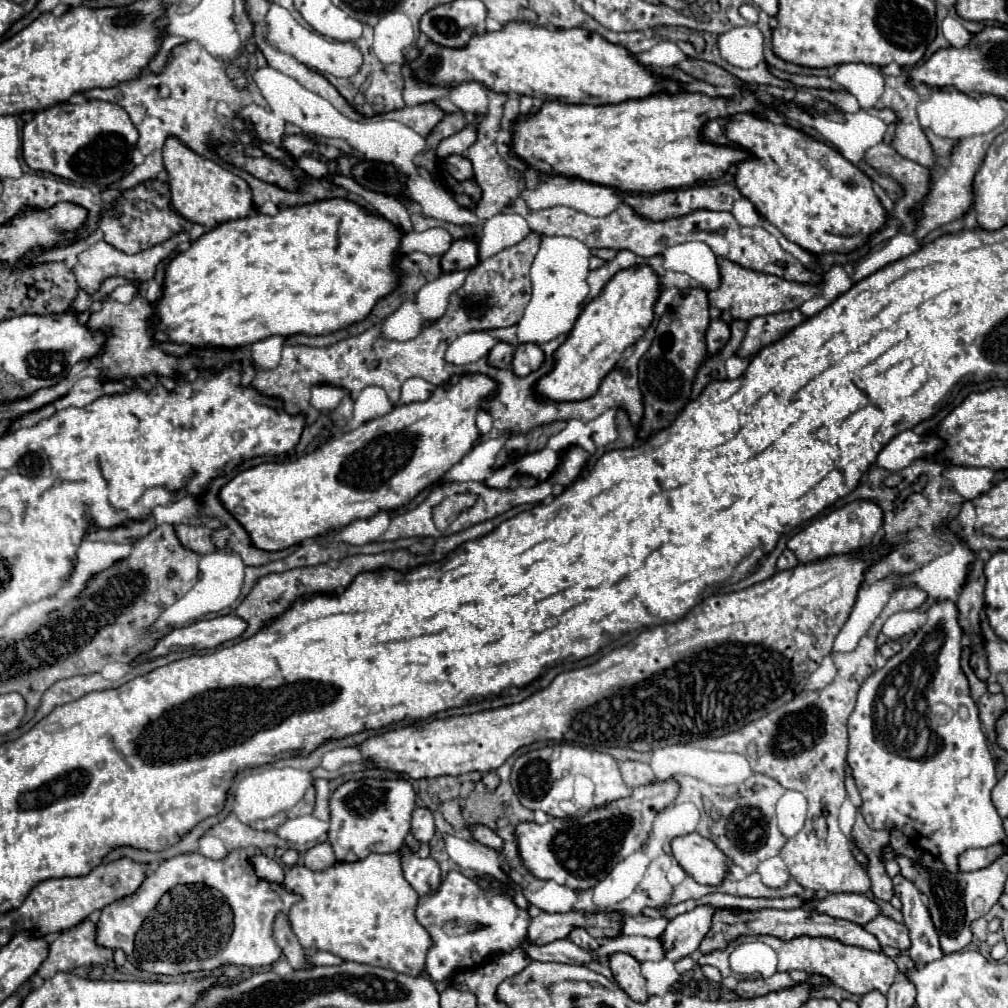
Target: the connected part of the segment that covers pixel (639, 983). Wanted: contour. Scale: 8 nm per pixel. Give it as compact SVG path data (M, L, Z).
M615 952L609 956L609 968L613 972L615 982L637 1002L645 1002L647 990L645 990L645 978L641 976L639 962L625 954L625 952Z

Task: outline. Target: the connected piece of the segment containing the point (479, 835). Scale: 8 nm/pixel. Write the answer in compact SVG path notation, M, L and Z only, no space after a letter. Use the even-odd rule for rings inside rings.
M473 828L473 838L493 850L501 850L501 838L493 836L493 832L489 832L489 828Z

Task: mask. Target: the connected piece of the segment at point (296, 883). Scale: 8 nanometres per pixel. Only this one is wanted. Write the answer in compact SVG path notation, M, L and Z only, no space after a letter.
M397 852L369 854L357 862L335 862L321 872L293 866L287 870L283 886L301 894L301 900L289 912L289 922L305 950L327 950L343 960L381 966L409 976L423 972L425 952L433 942L415 920L413 908L419 894L403 878Z

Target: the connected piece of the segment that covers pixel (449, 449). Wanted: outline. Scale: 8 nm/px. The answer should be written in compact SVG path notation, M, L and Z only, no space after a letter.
M465 374L465 376L457 378L457 382L451 382L447 388L445 388L445 386L437 386L425 402L397 404L389 414L379 416L379 418L375 418L375 420L369 420L369 422L361 424L359 428L355 428L355 430L351 430L351 432L343 432L343 434L339 434L337 438L325 442L325 444L323 444L321 448L317 448L315 452L309 452L309 454L305 454L305 456L301 456L301 458L297 458L297 460L293 460L293 462L291 462L291 460L289 460L289 462L263 462L263 464L259 464L259 466L253 466L253 468L249 468L249 470L239 472L231 482L227 482L227 484L219 490L219 500L221 500L221 504L229 510L229 514L245 528L245 532L249 534L251 544L253 544L255 548L259 548L259 550L265 550L265 552L285 550L285 548L289 548L289 546L301 544L301 542L307 540L307 538L317 538L317 536L321 536L321 534L325 534L325 532L329 532L329 530L339 530L339 528L347 526L349 522L359 520L359 518L361 518L361 520L367 520L367 518L371 518L373 514L377 514L379 510L397 510L399 506L405 506L409 500L413 500L421 490L433 486L451 466L455 466L455 464L473 448L473 444L475 444L475 442L479 440L479 436L481 436L479 430L477 430L477 424L475 424L477 414L479 414L479 410L483 408L485 400L491 398L495 392L497 392L497 382L495 382L493 378L489 378L489 376L485 376L485 374Z

